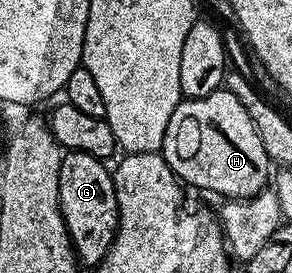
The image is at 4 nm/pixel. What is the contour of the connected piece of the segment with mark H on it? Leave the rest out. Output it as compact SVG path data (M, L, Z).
M224 87L206 97L182 99L171 115L171 123L167 123L167 135L163 135L159 152L186 186L194 185L197 189L218 193L221 199L254 197L271 181L271 162L267 151L263 151L263 139L259 139L247 107L243 107L241 100Z

